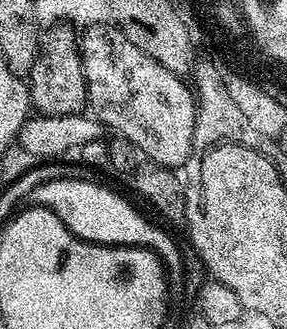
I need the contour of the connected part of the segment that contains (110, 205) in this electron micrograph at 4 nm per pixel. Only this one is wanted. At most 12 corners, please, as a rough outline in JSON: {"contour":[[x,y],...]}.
{"contour":[[59,179],[27,197],[76,238],[153,251],[170,283],[181,250],[97,180]]}

